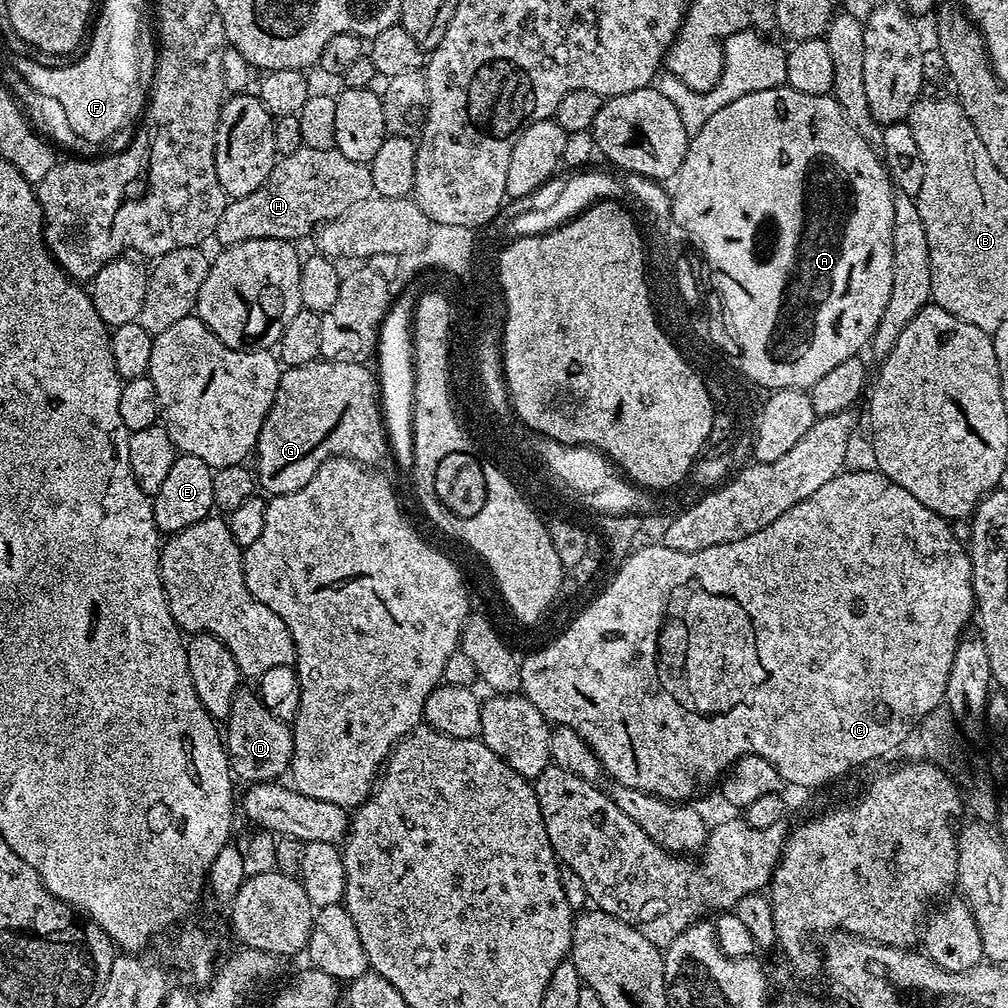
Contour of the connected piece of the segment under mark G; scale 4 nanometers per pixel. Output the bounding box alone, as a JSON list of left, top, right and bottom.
[254,358,389,497]

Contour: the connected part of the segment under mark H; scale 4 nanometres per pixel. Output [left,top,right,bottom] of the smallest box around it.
[214,146,373,246]

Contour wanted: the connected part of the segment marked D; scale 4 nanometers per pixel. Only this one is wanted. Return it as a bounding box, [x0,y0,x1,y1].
[222,686,294,785]

